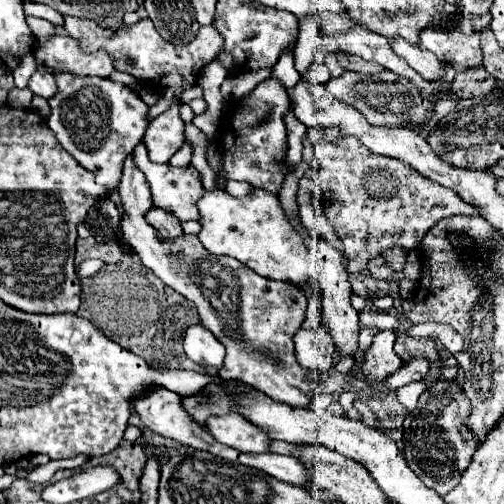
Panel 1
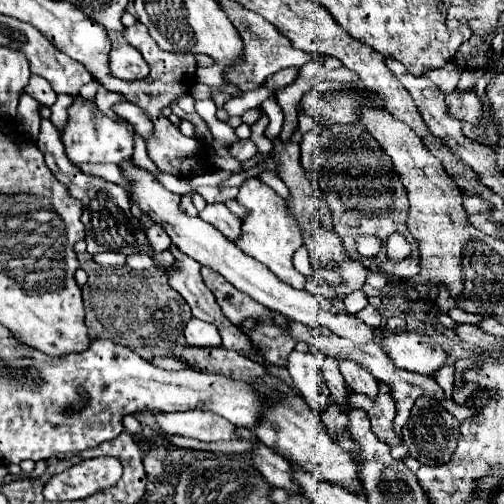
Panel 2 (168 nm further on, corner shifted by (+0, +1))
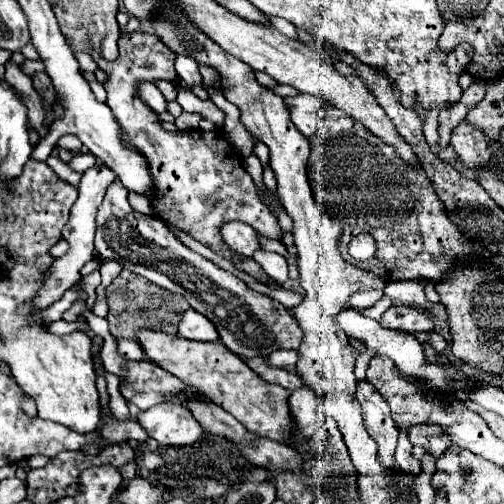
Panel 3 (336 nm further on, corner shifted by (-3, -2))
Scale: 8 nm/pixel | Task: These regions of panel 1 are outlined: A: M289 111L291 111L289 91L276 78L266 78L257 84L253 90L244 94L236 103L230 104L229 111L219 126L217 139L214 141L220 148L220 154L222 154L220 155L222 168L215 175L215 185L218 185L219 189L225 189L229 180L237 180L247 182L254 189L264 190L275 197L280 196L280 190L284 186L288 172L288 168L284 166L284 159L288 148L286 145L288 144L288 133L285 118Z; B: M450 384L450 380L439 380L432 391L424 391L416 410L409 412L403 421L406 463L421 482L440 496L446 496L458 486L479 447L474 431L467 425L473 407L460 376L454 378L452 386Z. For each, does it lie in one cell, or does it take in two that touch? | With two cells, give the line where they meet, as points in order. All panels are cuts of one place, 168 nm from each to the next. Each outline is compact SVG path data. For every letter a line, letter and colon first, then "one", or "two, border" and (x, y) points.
A: one
B: one

